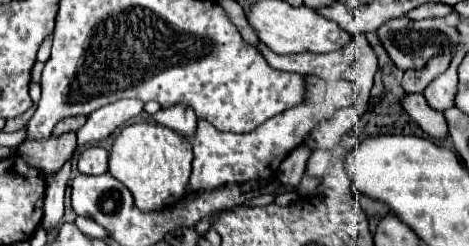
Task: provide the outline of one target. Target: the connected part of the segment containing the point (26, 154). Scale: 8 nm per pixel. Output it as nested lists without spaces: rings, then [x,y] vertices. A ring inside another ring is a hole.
[[[64,133],[60,137],[48,137],[46,141],[24,141],[16,153],[32,167],[58,169],[76,149],[76,133]]]

